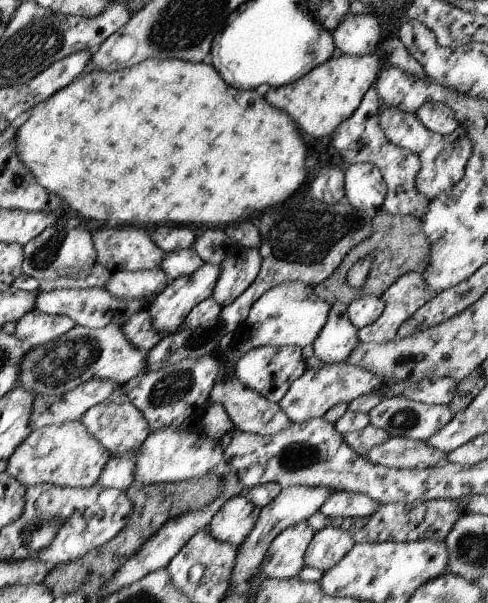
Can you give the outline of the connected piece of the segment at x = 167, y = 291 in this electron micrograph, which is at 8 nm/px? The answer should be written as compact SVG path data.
M203 263L203 266L199 267L193 274L179 277L174 281L170 280L167 286L146 307L151 315L153 328L161 335L172 335L179 328L182 328L182 324L193 308L212 296L219 273L220 266Z

